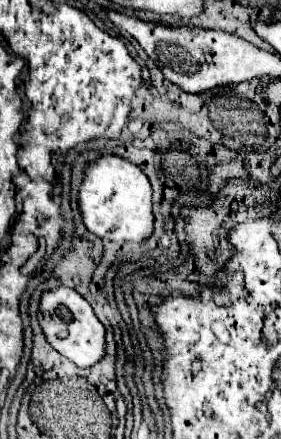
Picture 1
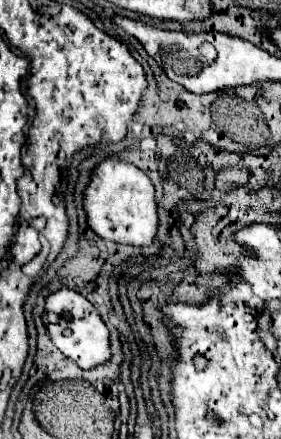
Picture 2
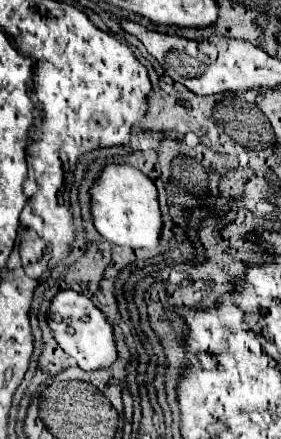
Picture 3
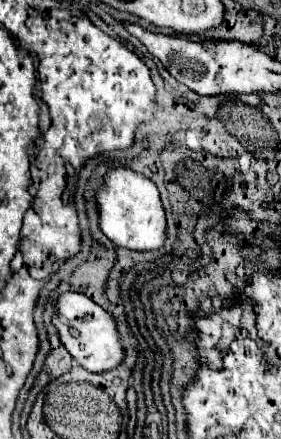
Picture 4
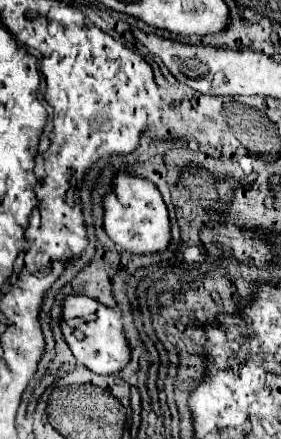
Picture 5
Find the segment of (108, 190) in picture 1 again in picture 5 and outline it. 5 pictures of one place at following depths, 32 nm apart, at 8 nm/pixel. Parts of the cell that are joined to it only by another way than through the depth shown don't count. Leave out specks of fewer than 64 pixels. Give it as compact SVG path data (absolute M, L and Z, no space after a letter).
M118 174L112 192L104 200L104 208L104 230L120 250L132 254L154 254L164 252L170 246L172 232L168 208L152 182L130 174Z

